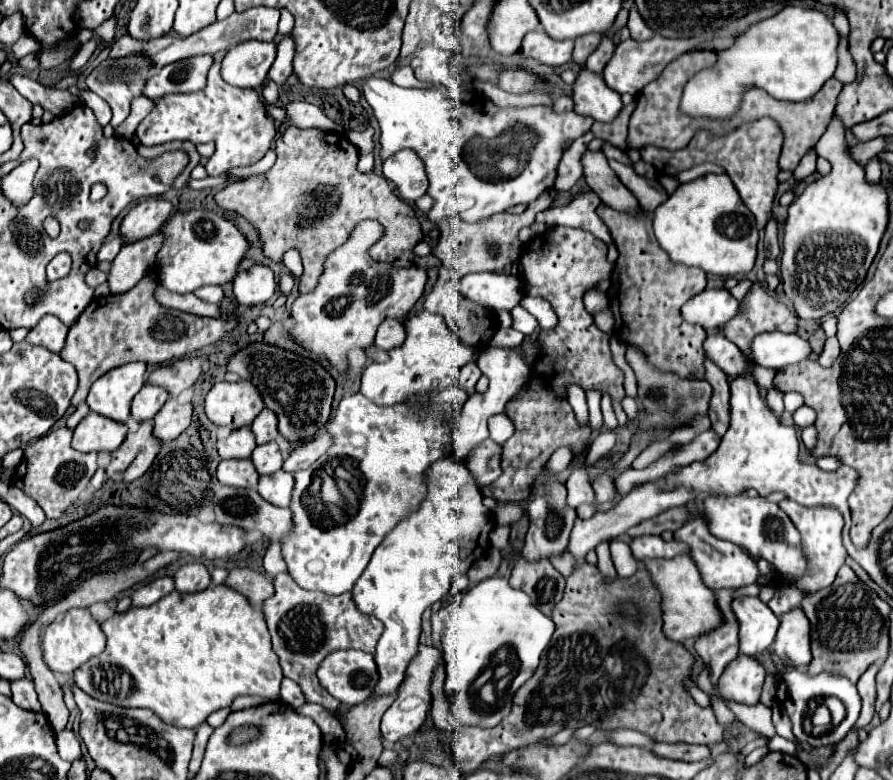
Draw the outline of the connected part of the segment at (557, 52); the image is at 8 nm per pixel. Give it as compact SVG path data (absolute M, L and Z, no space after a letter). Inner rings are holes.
M542 29L530 31L524 41L522 41L522 55L536 59L544 65L564 65L572 59L572 49L574 49L574 41L554 41L548 35L544 35Z

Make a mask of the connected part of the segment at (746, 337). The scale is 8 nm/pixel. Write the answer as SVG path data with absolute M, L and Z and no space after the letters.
M754 283L750 287L750 291L746 293L746 297L742 299L740 303L740 311L734 319L730 319L724 327L722 327L722 333L734 343L740 347L740 351L744 351L748 363L752 363L752 353L750 353L750 345L752 345L752 339L760 333L766 333L766 331L782 331L782 333L796 333L798 329L798 317L780 301L776 301L774 297L770 297L760 283Z

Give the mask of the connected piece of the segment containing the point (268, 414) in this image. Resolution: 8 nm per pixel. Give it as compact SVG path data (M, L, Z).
M262 409L262 413L254 419L252 423L252 431L256 435L256 443L268 443L272 439L278 437L278 423L276 423L276 415L272 415L272 411Z

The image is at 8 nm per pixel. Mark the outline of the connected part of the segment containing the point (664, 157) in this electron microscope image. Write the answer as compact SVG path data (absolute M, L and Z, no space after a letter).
M764 117L754 123L746 123L746 125L738 127L736 131L732 131L726 137L712 137L706 131L698 131L692 137L692 141L688 143L688 147L684 147L682 151L674 151L674 153L660 149L660 147L642 147L640 157L642 157L642 161L652 163L660 173L670 173L670 175L690 169L694 165L706 163L706 161L724 167L726 173L730 175L732 183L736 185L742 201L756 215L756 225L762 231L772 215L772 205L774 205L774 197L776 197L776 189L778 189L776 175L780 173L778 157L780 157L782 143L784 143L784 133L782 133L780 125L772 117Z

